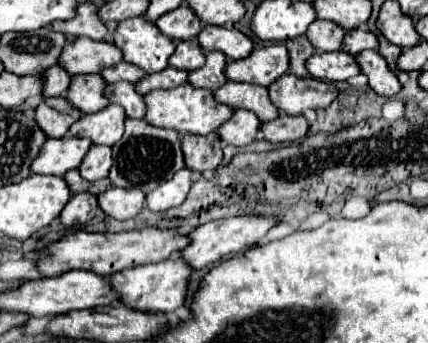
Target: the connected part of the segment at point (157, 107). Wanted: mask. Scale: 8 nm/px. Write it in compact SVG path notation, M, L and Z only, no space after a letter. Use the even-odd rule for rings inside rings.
M181 84L177 88L171 90L151 90L145 96L145 120L151 122L151 126L159 126L159 128L169 128L169 130L177 130L179 134L209 134L215 132L231 114L233 110L225 104L215 102L213 92L209 90L197 90L189 84Z

